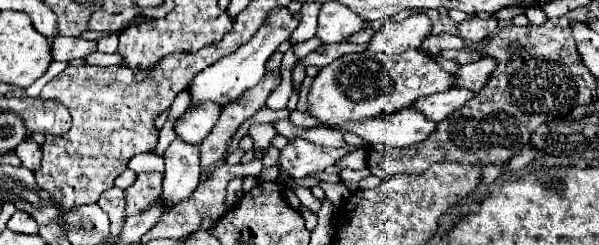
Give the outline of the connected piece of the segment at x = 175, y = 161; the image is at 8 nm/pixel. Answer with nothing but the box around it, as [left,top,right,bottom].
[159,139,199,213]

